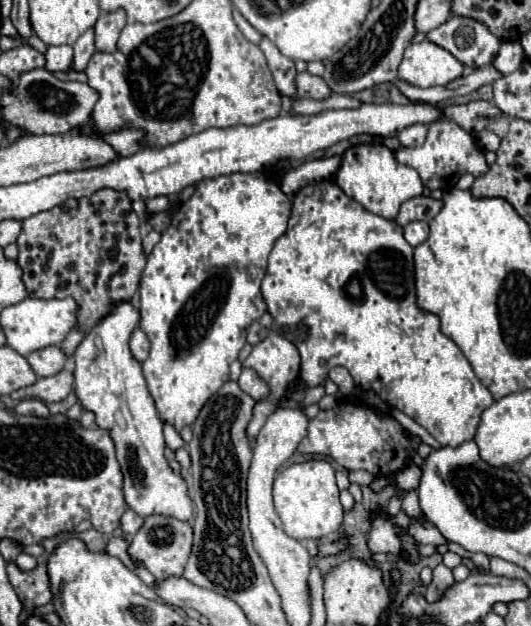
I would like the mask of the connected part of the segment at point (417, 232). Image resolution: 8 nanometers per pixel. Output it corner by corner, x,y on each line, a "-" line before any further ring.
409,222
403,230
405,230
405,240
407,240
411,246
419,246
419,244
425,242
427,236
429,236
429,226
427,226
427,222

